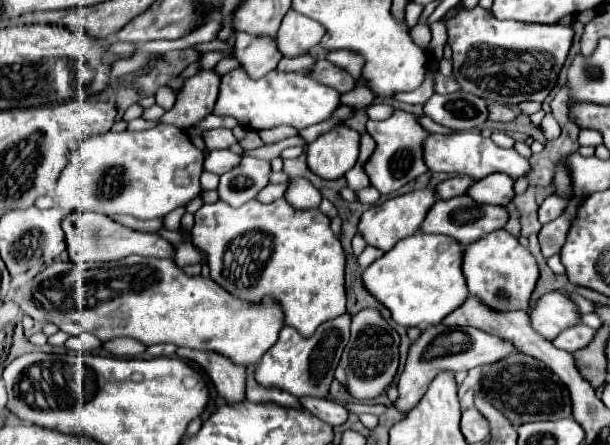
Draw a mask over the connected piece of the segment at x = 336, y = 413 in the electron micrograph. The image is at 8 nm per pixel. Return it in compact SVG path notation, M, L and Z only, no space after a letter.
M301 397L299 401L305 409L313 411L313 415L321 417L329 425L343 425L347 421L347 409L333 403L333 401L325 401L325 399L317 399L317 397L315 399L313 397Z

